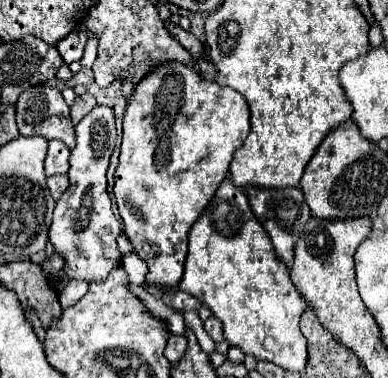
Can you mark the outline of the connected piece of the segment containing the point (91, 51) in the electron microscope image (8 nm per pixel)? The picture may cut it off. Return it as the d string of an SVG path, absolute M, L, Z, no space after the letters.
M87 29L87 45L85 45L85 53L83 53L83 59L81 59L81 65L83 67L91 67L95 57L97 57L97 41L95 41L95 35Z

